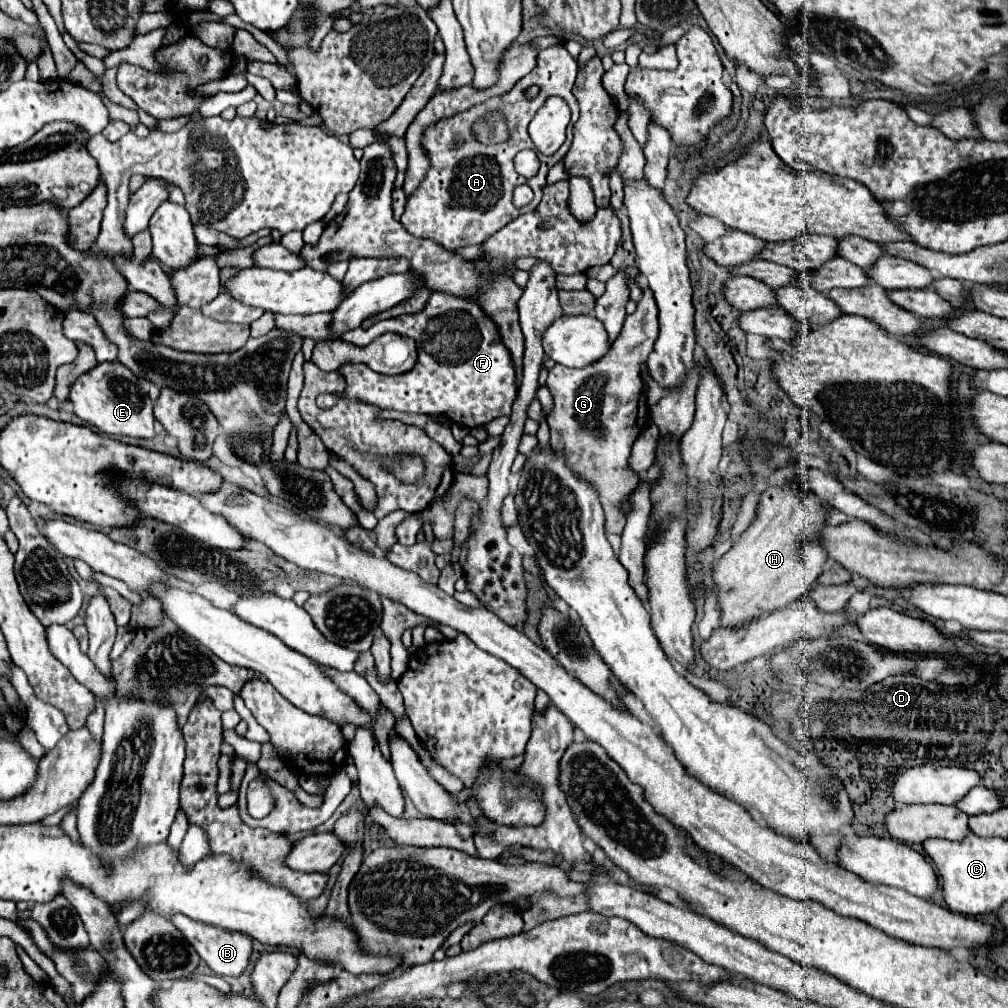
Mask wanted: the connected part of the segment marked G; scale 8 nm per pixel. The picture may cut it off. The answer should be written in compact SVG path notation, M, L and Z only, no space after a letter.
M647 289L637 303L637 311L627 315L623 331L611 345L605 359L581 369L555 365L547 377L547 387L553 395L553 409L547 415L547 423L551 427L551 447L565 451L565 461L573 473L597 487L607 515L605 531L615 535L621 535L625 523L619 509L621 499L635 489L635 483L639 483L639 473L629 469L631 447L649 421L649 407L639 365L653 349L657 327L657 305L653 293Z

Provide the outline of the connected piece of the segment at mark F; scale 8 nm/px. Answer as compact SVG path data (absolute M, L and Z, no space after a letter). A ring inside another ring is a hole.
M431 293L427 307L421 313L401 315L395 319L373 323L367 329L357 327L345 333L331 333L331 323L331 313L275 315L275 329L289 331L303 339L313 339L315 343L345 341L357 347L365 347L385 331L395 331L399 335L411 335L419 345L419 359L415 367L403 375L387 377L371 371L363 363L345 363L343 367L339 367L339 373L347 383L345 395L349 399L371 403L379 409L445 415L453 423L469 429L487 425L501 415L511 415L511 403L515 399L515 369L511 355L501 343L495 323L471 299L453 297L447 293ZM427 323L435 323L435 331L429 331L429 337Z

